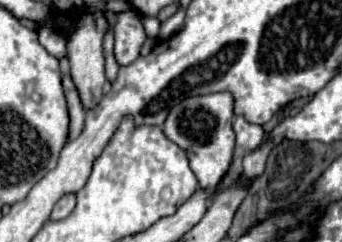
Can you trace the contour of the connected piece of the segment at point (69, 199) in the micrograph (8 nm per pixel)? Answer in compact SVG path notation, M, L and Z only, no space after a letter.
M64 194L56 202L56 206L54 206L52 214L50 214L50 220L62 220L64 216L68 216L74 210L74 206L76 206L76 196L74 194Z

